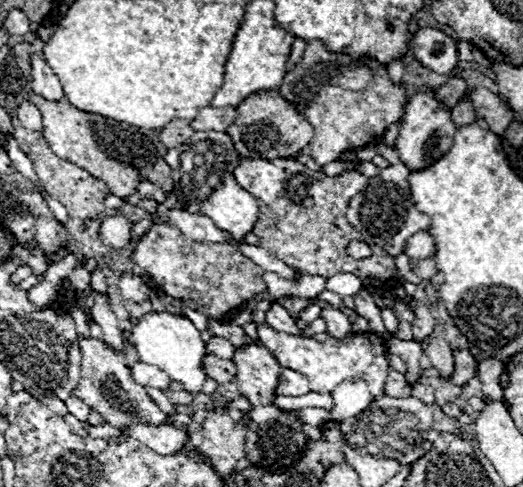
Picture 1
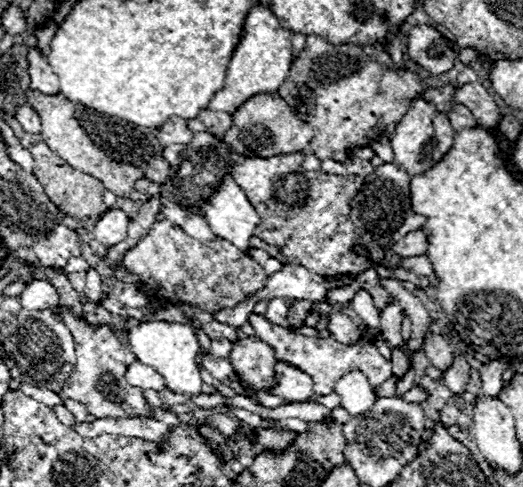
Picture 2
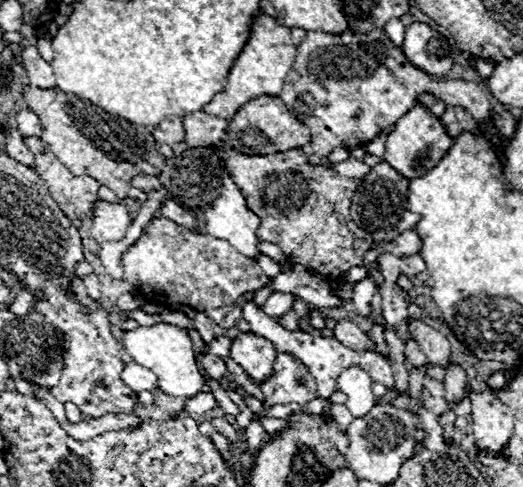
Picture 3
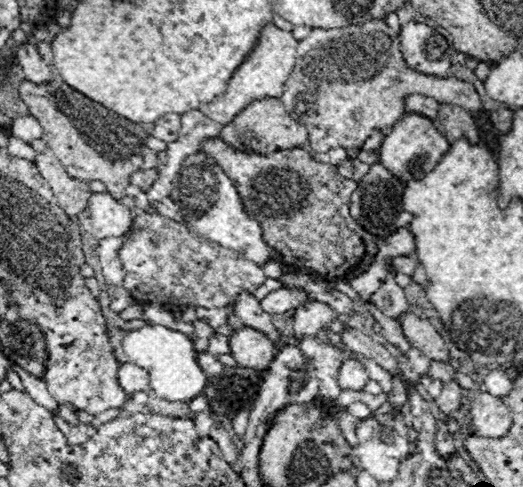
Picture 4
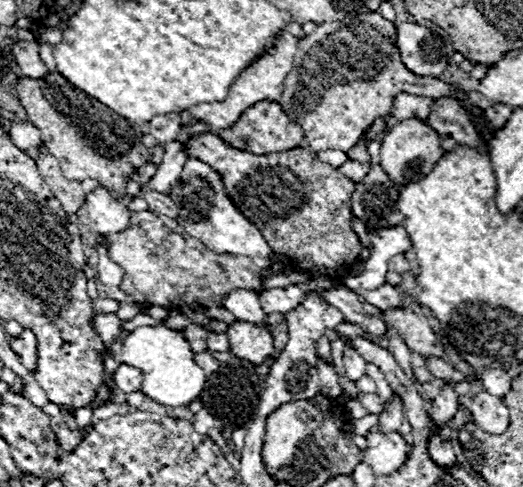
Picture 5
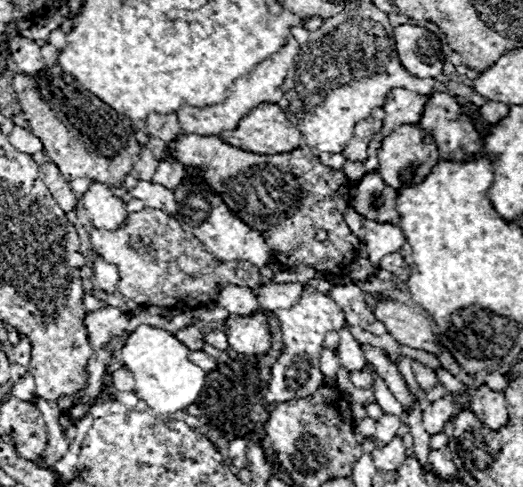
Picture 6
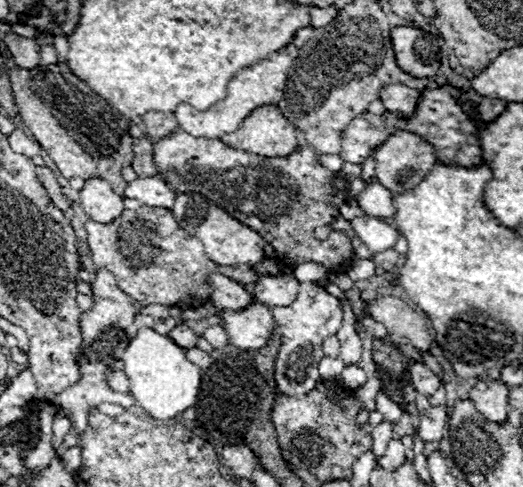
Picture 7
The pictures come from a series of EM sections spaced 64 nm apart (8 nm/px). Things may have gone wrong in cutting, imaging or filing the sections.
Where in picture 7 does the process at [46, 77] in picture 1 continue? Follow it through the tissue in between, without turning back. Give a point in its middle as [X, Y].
[26, 52]

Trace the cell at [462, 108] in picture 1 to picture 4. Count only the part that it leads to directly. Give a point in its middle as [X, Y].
[453, 121]

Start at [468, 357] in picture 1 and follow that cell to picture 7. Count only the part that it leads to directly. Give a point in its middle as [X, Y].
[433, 421]

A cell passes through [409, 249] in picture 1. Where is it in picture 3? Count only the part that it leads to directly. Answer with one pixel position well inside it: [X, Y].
[409, 244]

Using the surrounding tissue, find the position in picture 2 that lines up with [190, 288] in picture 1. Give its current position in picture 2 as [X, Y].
[190, 288]

